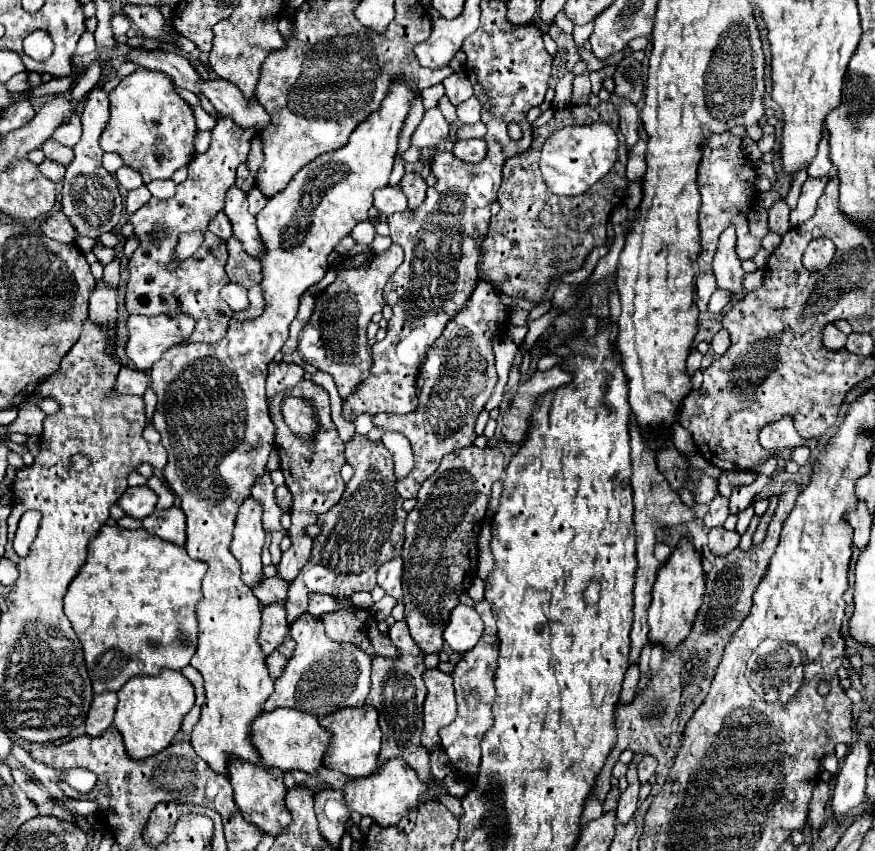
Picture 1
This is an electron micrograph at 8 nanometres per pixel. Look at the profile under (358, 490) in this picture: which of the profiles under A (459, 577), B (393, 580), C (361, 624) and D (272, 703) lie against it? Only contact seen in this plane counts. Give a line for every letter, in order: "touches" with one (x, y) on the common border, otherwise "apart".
A: touches (403, 533)
B: touches (382, 564)
C: touches (342, 597)
D: touches (298, 617)

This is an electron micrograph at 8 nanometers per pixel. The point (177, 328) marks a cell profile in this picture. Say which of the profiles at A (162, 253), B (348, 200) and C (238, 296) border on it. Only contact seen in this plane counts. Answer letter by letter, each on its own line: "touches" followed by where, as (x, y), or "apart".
A: touches (171, 317)
B: touches (161, 354)
C: apart

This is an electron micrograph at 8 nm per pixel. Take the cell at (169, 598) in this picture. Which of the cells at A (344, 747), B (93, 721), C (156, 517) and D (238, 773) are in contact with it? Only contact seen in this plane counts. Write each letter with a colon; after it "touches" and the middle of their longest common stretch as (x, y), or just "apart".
A: apart
B: touches (105, 692)
C: touches (161, 538)
D: apart

